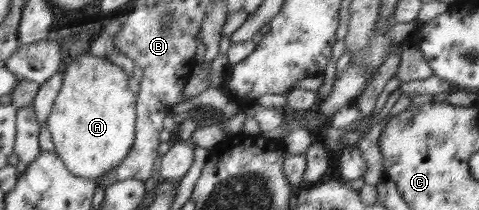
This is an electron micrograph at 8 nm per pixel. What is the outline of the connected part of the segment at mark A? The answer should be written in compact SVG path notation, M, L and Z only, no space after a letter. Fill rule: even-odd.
M86 48L82 54L72 59L61 74L62 86L47 118L47 126L55 144L55 154L63 159L65 167L73 175L99 184L99 179L119 165L132 151L136 131L136 98L129 89L128 76L123 68L115 66L108 58L93 56Z

